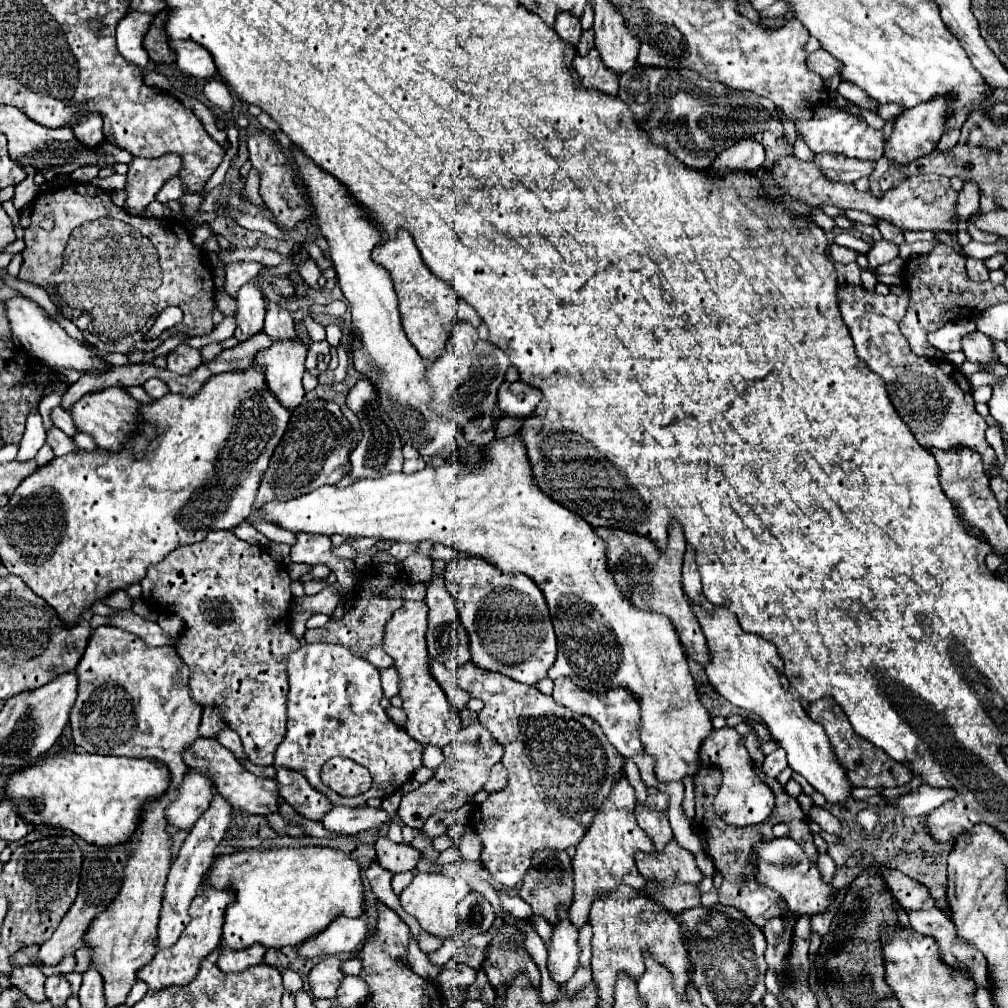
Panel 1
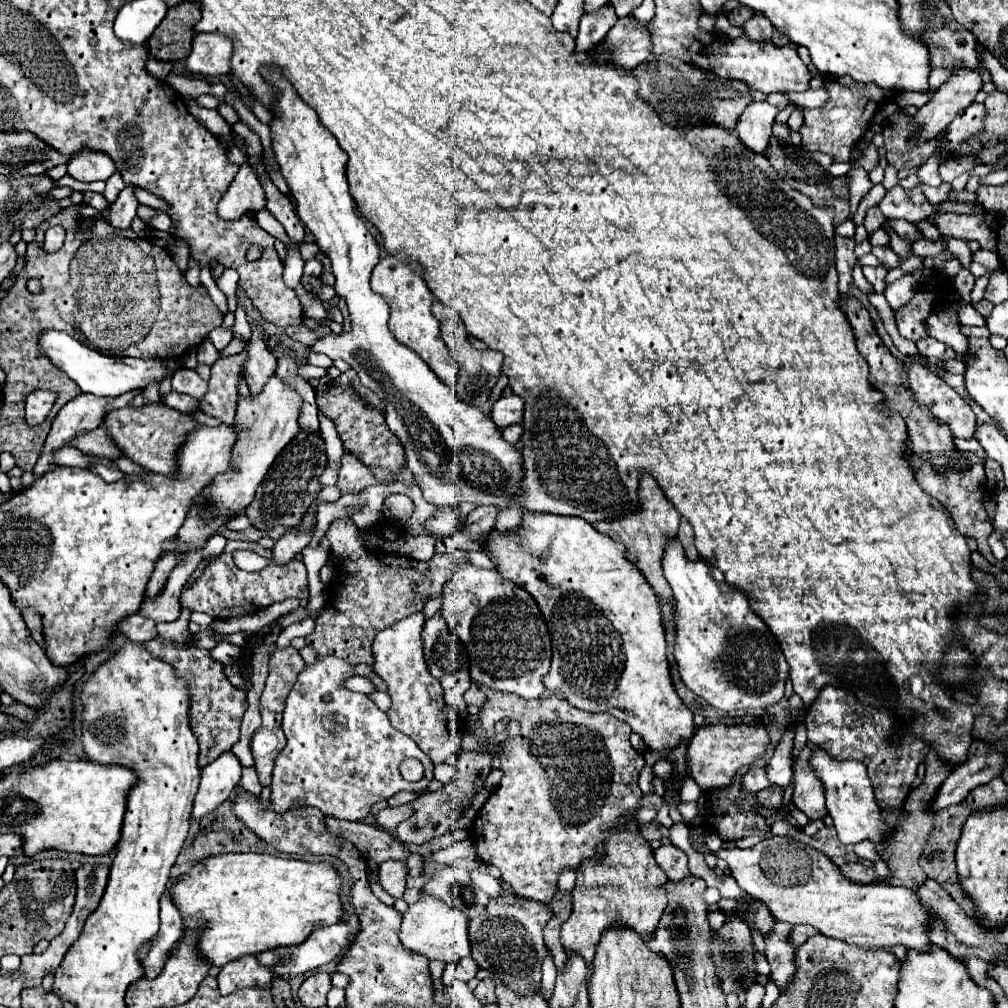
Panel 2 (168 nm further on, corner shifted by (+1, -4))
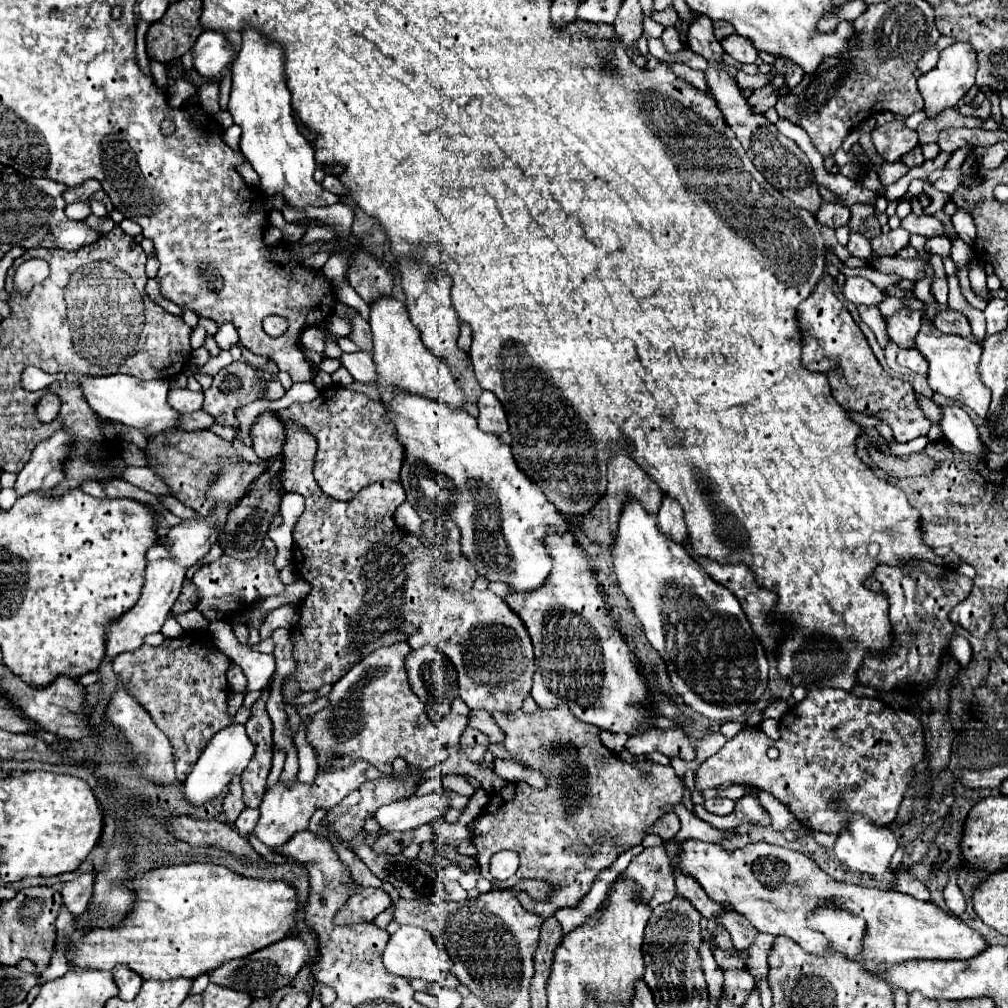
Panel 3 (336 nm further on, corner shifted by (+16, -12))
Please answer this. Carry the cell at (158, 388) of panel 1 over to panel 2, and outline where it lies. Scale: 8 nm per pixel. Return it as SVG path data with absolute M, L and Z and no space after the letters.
M171 391L167 397L165 397L165 403L177 411L183 411L183 413L195 413L199 411L199 401L193 399L193 397L187 397L187 395L181 395L181 393L175 393Z

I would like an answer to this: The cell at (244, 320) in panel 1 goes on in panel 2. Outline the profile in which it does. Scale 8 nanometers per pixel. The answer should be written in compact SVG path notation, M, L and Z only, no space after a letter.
M255 329L249 339L249 353L247 353L249 359L245 363L245 381L251 393L259 393L259 389L263 389L263 385L267 383L267 377L275 375L277 357L269 353L263 339L265 337L259 329Z

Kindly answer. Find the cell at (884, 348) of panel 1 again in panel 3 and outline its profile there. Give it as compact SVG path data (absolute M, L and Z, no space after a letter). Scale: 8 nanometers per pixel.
M918 395L918 405L920 405L920 409L924 411L924 415L926 415L926 419L928 419L930 423L940 423L942 411L940 411L940 405L938 405L938 403L934 403L930 397Z

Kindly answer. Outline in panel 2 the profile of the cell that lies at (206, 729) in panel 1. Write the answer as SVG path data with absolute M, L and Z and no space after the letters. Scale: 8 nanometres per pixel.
M147 641L143 647L149 649L153 657L159 657L173 665L179 679L187 681L189 687L189 725L193 735L199 741L199 767L215 761L223 751L231 749L239 739L241 717L247 709L247 693L231 685L227 675L223 673L223 665L211 657L211 651L197 649L191 645L163 645L159 641Z

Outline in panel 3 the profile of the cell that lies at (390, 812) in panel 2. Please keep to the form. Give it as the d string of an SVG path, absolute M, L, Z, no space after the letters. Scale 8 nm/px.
M430 793L424 797L408 797L382 805L374 819L386 831L408 831L424 823L436 821L448 809L448 799L440 793Z

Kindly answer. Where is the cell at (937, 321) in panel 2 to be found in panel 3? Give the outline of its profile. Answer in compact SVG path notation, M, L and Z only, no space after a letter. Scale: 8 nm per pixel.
M900 309L892 317L886 317L886 327L888 327L890 339L898 347L908 349L908 347L914 347L914 339L922 327L922 315L918 311Z

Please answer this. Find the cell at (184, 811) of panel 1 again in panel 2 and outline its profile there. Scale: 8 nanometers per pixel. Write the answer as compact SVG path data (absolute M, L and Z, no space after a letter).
M231 751L221 753L215 761L203 767L201 785L193 803L193 817L199 819L217 809L225 799L229 799L231 791L237 787L241 779L241 771L243 767Z

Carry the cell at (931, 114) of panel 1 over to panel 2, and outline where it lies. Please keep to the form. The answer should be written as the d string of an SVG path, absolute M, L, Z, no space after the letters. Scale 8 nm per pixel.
M949 69L951 77L935 91L933 99L923 105L915 121L921 123L921 143L935 139L937 133L941 133L957 113L967 109L973 101L977 91L981 89L981 73L979 69Z

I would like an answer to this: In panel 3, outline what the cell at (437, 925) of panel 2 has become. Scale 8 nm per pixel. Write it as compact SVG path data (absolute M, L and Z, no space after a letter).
M402 925L396 933L390 935L390 941L384 949L384 965L390 973L402 975L406 979L438 981L440 975L452 969L452 959L448 957L448 951L444 947L436 945L434 937L426 929L420 929L414 925Z

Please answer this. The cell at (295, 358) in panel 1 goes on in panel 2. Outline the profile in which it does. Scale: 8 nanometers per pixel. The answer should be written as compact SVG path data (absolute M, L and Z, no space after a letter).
M271 377L269 383L263 387L263 391L257 397L249 397L249 399L239 399L237 405L237 421L235 421L235 445L231 451L231 469L219 477L215 477L211 481L211 485L203 491L203 497L199 497L199 501L207 501L207 507L211 509L211 513L215 513L215 517L211 517L211 521L207 521L207 525L203 525L203 521L199 521L199 509L191 509L191 513L187 513L187 521L183 523L183 529L179 529L177 533L177 541L181 541L181 549L175 551L165 551L157 563L155 563L155 571L149 579L147 585L147 599L155 599L163 593L167 579L171 575L171 571L181 565L183 557L193 553L193 551L201 551L207 543L207 539L227 521L231 521L233 517L237 517L255 497L255 491L259 487L259 483L263 481L267 469L271 467L271 463L275 461L275 457L283 451L283 447L295 437L295 433L299 433L299 423L297 423L297 415L301 409L301 401L299 395L289 389L285 383L281 383L279 377Z

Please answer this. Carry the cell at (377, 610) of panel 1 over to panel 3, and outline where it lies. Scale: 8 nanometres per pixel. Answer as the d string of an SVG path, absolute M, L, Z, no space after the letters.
M284 421L286 441L282 447L286 463L284 489L306 497L306 509L294 527L294 567L300 567L300 577L312 585L310 595L300 605L300 621L290 631L294 641L294 657L298 667L292 677L298 679L302 691L318 691L326 683L336 683L346 671L356 665L364 655L374 649L406 641L408 635L416 633L428 599L434 589L454 589L456 585L468 585L472 589L476 569L460 553L460 529L454 523L448 541L438 547L426 547L420 539L400 529L394 523L394 511L406 501L406 493L396 481L376 481L356 493L352 501L336 501L328 497L316 483L312 469L316 457L316 439L308 429L294 421Z

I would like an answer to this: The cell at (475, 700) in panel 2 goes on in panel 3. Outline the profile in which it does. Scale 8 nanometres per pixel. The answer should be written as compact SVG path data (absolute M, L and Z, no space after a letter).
M470 711L470 715L468 715L468 727L484 731L490 737L492 743L498 743L498 741L504 739L500 727L492 721L490 713L486 713L486 711Z

